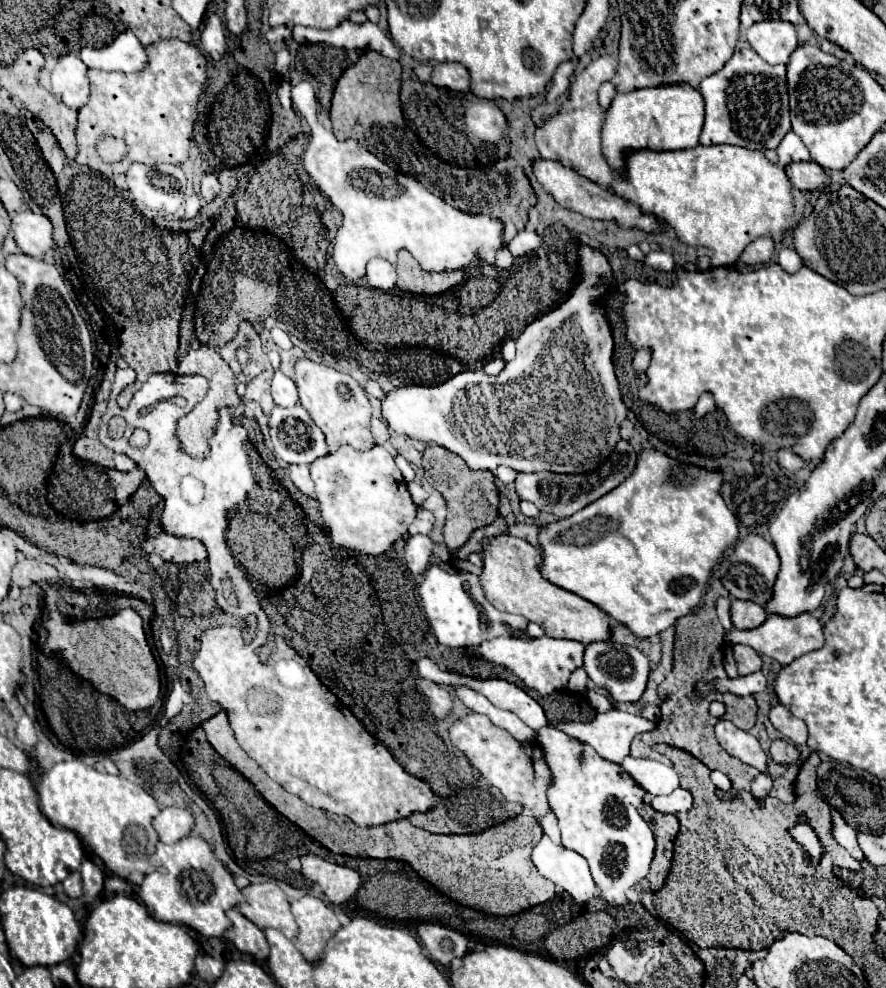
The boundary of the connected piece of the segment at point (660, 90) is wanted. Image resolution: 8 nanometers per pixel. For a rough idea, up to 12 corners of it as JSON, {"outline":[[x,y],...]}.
{"outline":[[690,84],[620,92],[602,152],[698,146],[704,98]]}

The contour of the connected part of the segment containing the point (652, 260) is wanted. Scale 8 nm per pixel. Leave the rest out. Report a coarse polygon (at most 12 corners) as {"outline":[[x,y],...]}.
{"outline":[[650,250],[644,262],[670,272],[676,266],[672,254]]}

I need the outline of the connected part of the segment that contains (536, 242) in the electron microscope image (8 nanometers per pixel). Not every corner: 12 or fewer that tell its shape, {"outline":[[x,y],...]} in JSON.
{"outline":[[520,230],[510,242],[512,256],[542,246],[536,232]]}

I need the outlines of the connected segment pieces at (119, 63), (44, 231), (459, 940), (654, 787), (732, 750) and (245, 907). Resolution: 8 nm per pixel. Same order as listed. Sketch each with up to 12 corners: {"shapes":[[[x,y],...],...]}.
{"shapes":[[[132,30],[104,48],[82,48],[88,68],[140,72],[146,46]],[[32,210],[12,218],[14,240],[28,256],[52,246],[52,222]],[[424,922],[418,926],[430,960],[448,966],[468,952],[464,934]],[[628,756],[622,768],[650,794],[680,786],[664,762]],[[728,720],[716,738],[730,756],[768,772],[766,754],[752,734]],[[276,880],[250,884],[236,908],[260,930],[296,938],[298,926]]]}

